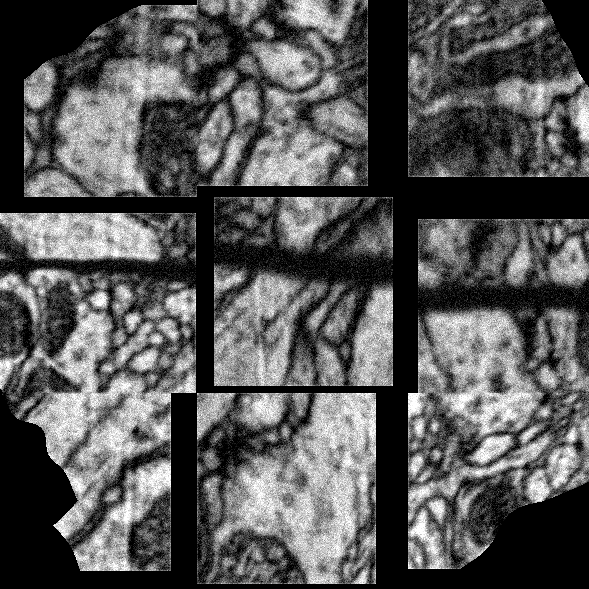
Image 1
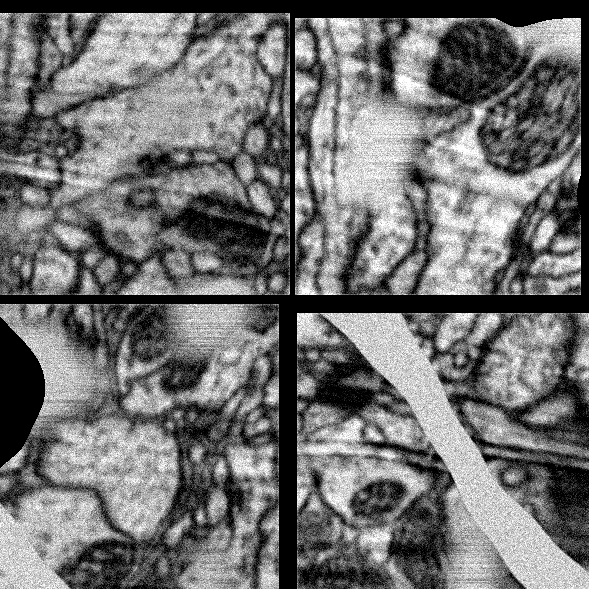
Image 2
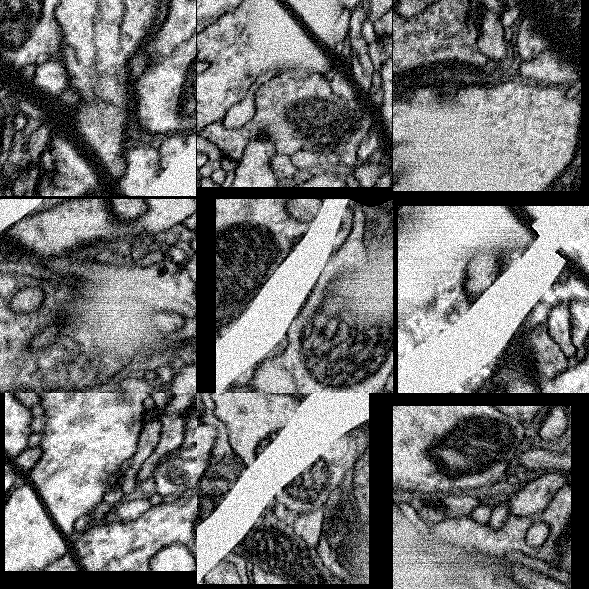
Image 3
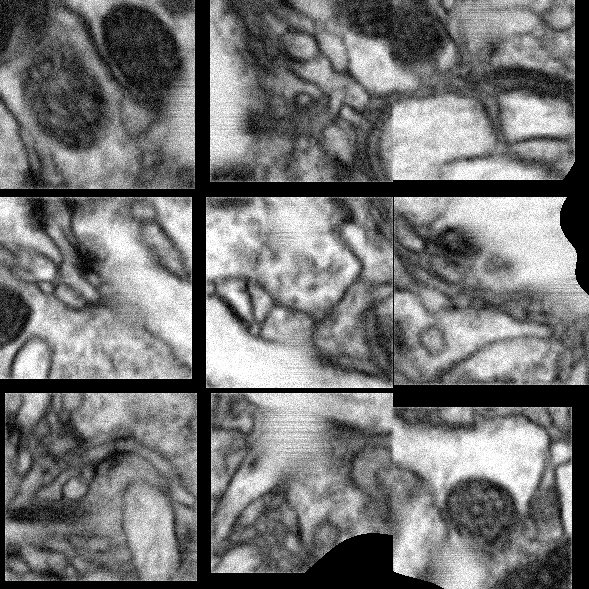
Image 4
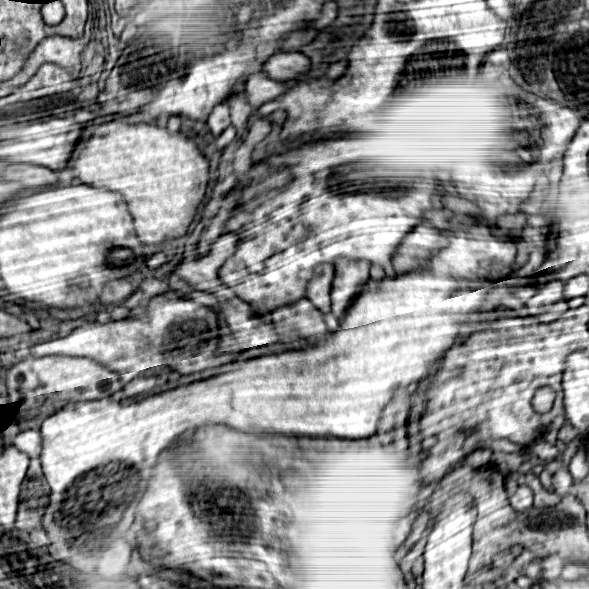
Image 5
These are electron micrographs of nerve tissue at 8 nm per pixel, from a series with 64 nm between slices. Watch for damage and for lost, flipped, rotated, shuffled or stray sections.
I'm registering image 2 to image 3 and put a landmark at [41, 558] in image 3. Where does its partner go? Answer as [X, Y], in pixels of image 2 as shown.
[133, 79]

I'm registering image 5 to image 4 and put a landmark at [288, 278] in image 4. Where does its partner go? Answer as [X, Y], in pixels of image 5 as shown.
[290, 272]

